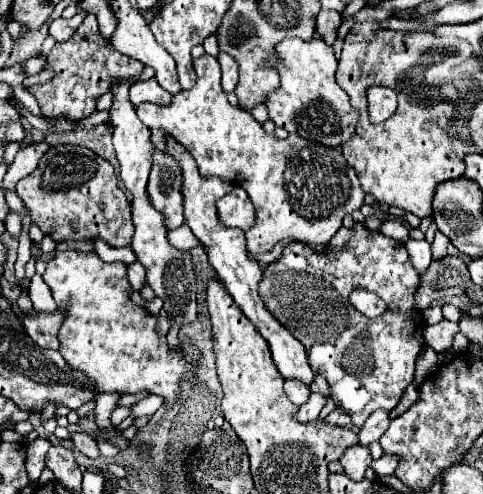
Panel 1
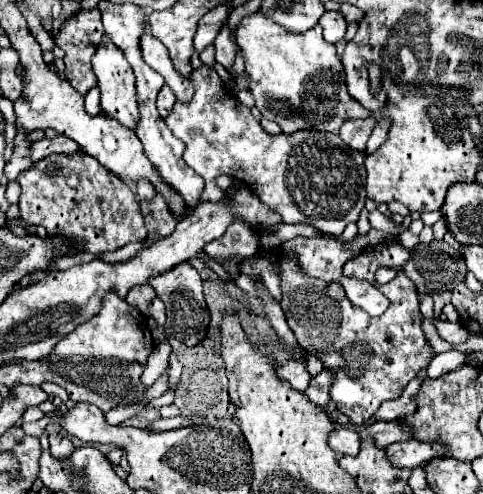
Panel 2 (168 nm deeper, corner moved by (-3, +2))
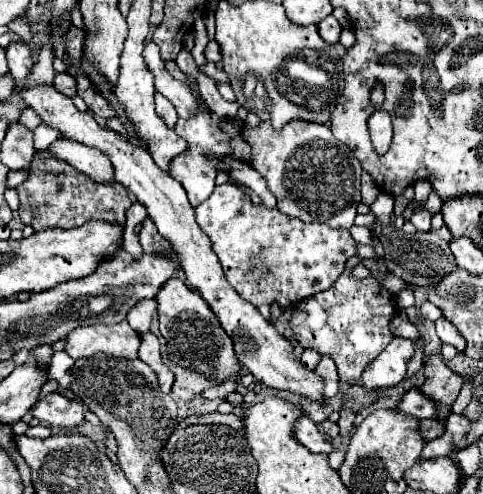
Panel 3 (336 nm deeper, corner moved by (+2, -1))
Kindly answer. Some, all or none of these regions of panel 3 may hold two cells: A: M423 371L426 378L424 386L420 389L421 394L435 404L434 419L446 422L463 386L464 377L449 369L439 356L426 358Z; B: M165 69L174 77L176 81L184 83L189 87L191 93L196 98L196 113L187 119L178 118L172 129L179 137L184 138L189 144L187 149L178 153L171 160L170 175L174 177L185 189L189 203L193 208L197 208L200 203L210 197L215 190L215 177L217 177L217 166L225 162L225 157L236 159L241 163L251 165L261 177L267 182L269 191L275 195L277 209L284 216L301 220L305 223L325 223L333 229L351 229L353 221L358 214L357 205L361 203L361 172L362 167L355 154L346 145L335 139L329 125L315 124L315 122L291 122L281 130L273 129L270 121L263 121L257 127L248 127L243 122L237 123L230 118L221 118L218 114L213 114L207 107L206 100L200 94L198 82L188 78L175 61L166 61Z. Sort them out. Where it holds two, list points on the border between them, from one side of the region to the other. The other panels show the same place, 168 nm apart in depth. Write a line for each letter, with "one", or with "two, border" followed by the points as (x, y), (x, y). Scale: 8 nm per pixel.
A: one
B: one

